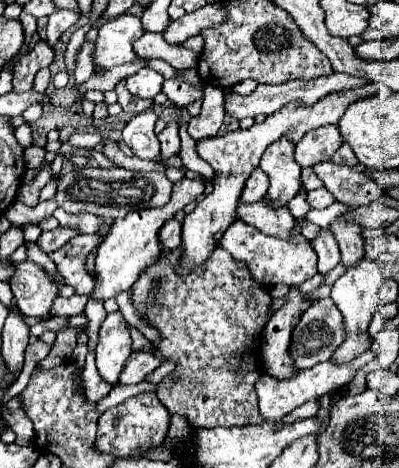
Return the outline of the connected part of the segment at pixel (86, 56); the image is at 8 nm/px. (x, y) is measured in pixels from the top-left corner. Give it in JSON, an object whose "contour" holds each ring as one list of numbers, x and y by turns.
{"contour":[[85,42,81,48,81,51,77,55,74,73,77,85,81,85,86,82,95,72,92,59,93,51,94,42]]}

